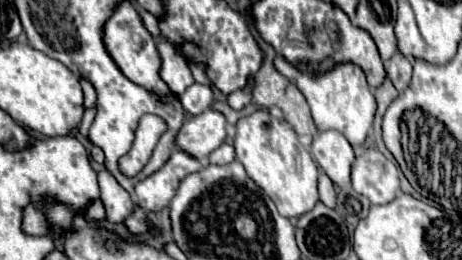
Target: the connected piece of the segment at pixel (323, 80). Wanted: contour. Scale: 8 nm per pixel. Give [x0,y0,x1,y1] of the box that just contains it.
[275,55,377,147]

